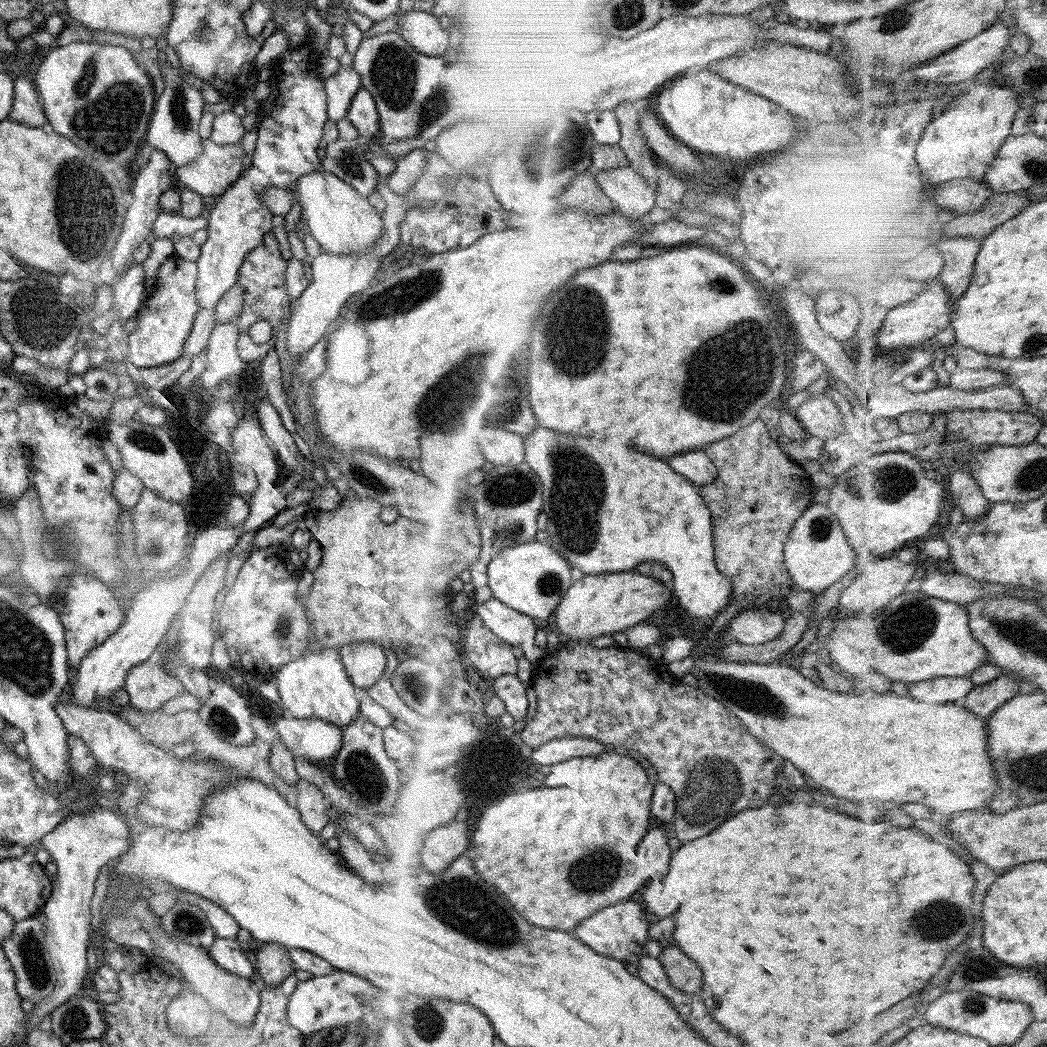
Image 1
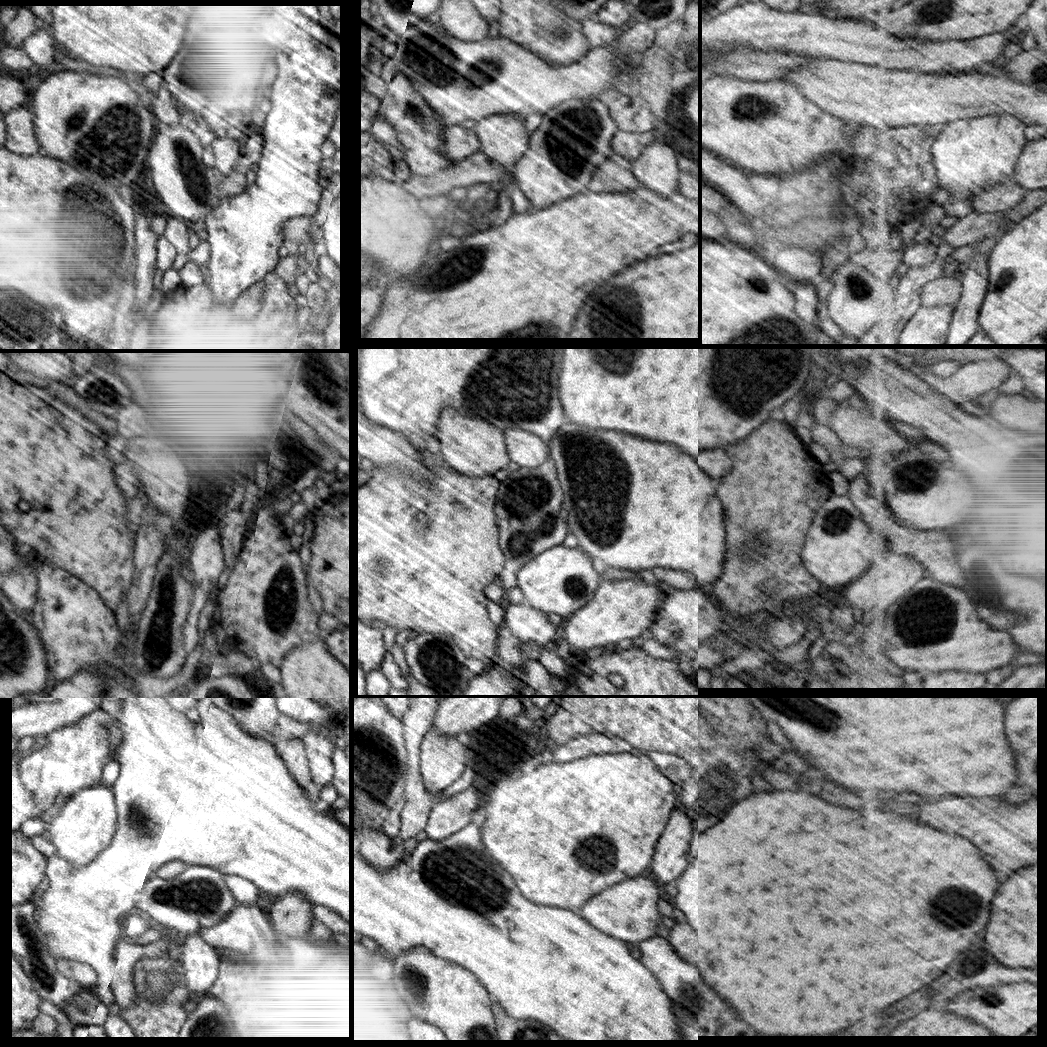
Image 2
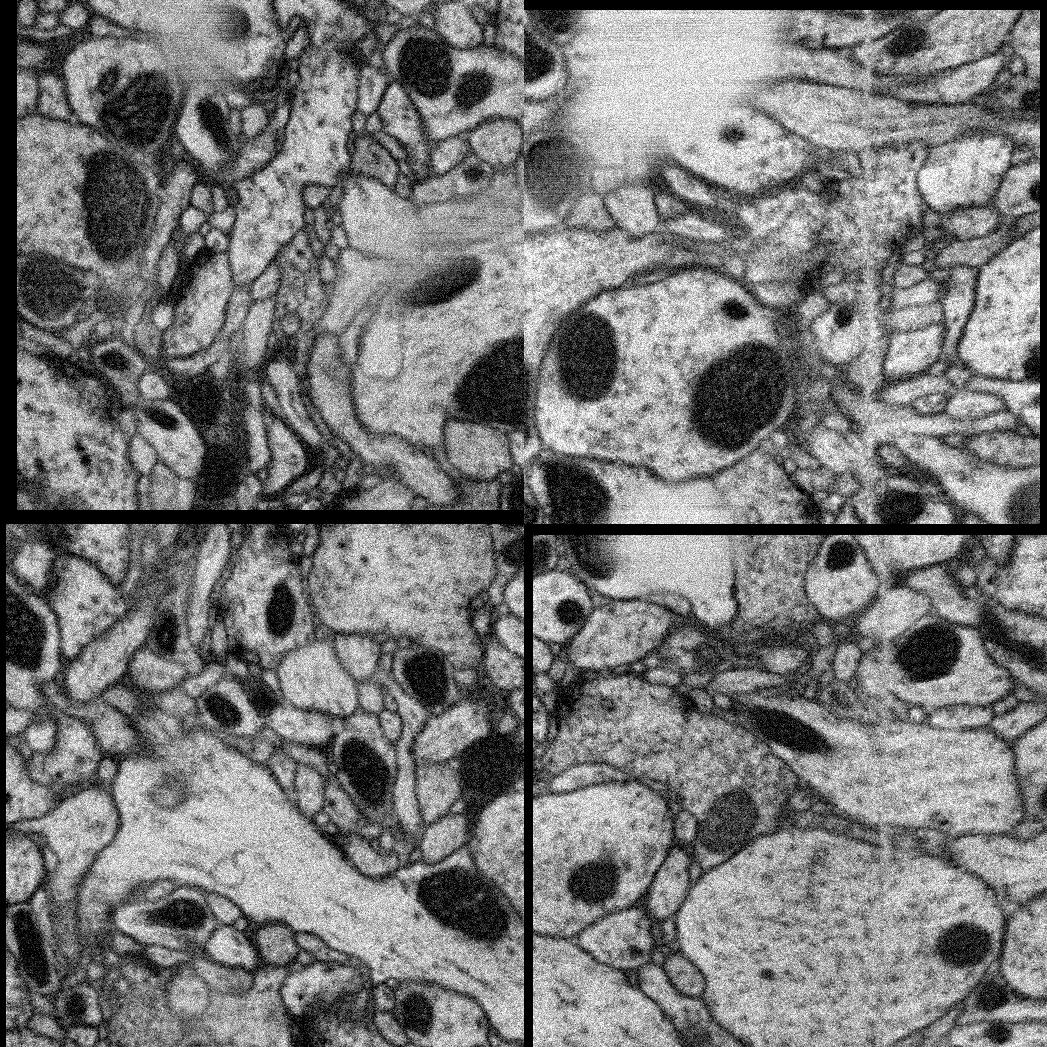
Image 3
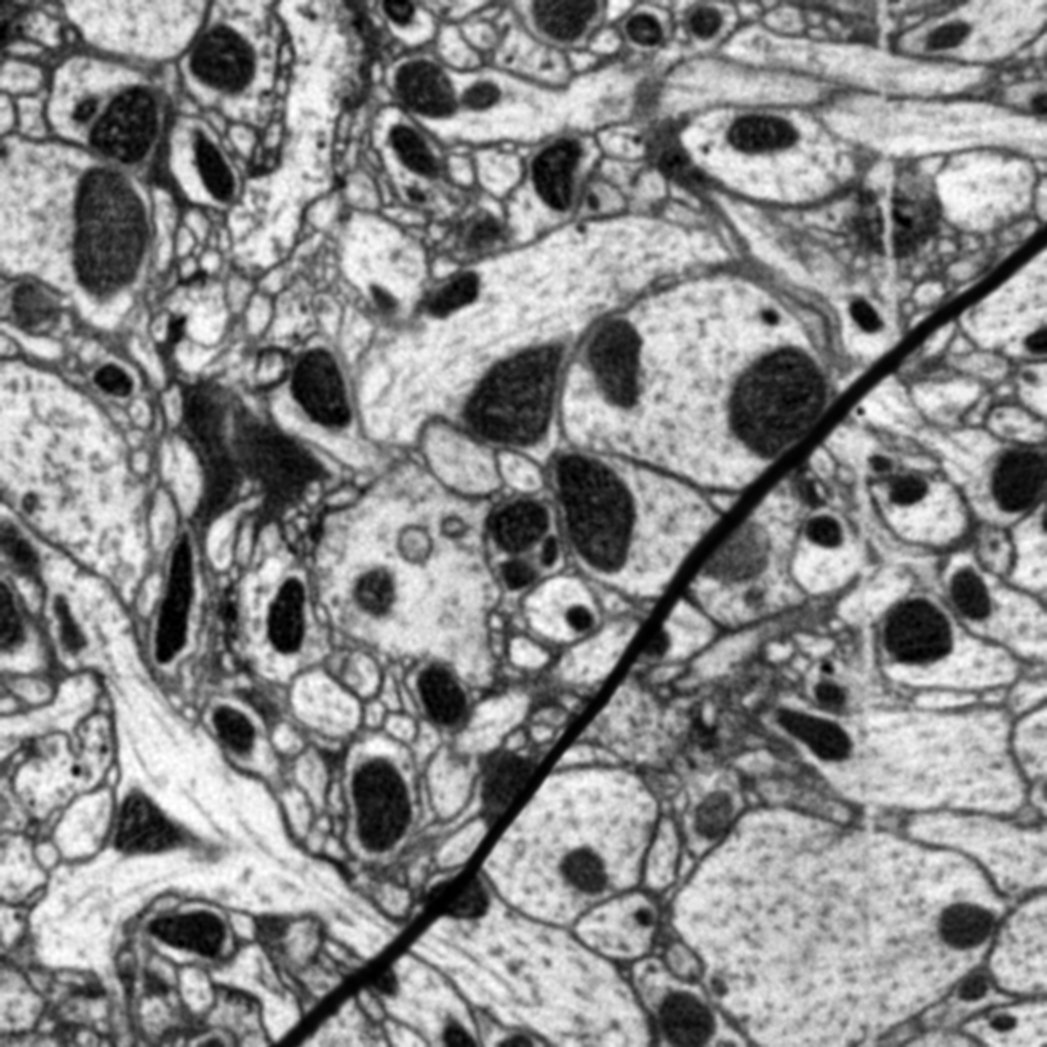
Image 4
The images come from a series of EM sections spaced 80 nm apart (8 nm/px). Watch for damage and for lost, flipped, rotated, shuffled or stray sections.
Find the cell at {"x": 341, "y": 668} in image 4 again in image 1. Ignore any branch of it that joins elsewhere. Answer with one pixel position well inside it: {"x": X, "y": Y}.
{"x": 366, "y": 663}

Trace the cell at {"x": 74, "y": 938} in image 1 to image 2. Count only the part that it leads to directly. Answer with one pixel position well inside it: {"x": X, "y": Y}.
{"x": 86, "y": 826}

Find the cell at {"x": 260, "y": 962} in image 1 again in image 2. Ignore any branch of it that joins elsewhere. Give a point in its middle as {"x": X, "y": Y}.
{"x": 292, "y": 916}

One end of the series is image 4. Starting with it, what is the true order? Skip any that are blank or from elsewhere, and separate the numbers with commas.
4, 2, 3, 1

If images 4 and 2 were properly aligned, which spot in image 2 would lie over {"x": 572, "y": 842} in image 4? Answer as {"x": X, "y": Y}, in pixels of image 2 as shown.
{"x": 589, "y": 829}

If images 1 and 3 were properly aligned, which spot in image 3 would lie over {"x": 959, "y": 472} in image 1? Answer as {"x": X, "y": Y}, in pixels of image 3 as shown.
{"x": 961, "y": 496}

